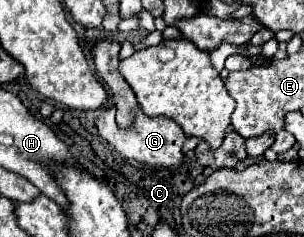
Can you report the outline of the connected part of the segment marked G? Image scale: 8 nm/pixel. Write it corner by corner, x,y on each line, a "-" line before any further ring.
105,108
95,122
99,134
123,156
123,158
133,158
141,164
147,166
155,166
155,168
175,168
183,162
183,152
181,146
185,142
185,134
181,132
181,128
169,120
169,118
149,118
145,116
141,110
137,110
135,114
135,124
131,124
129,128
119,128
115,122
115,110
113,108

